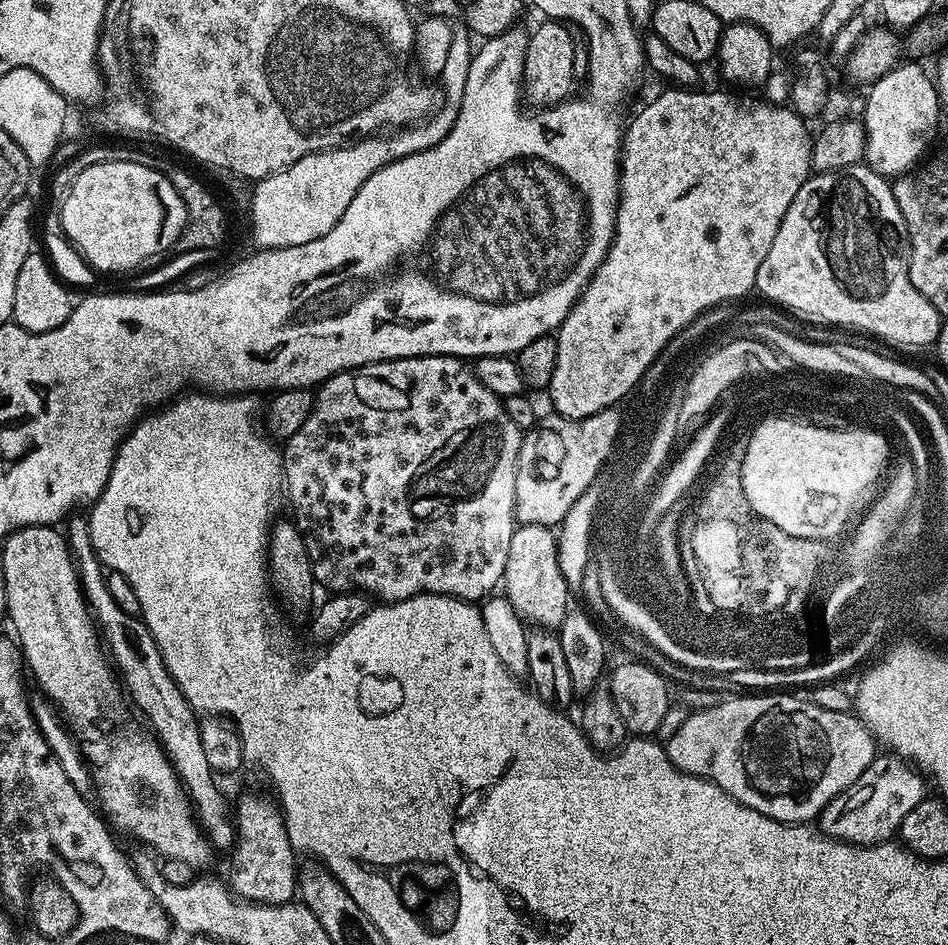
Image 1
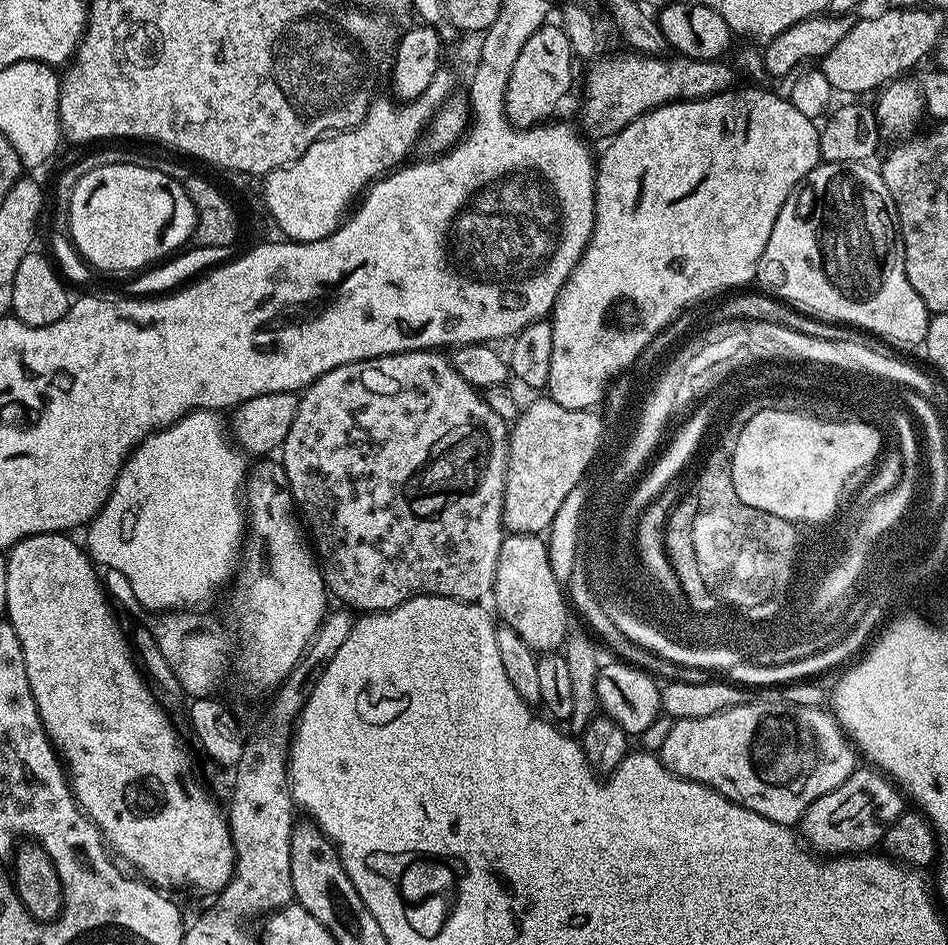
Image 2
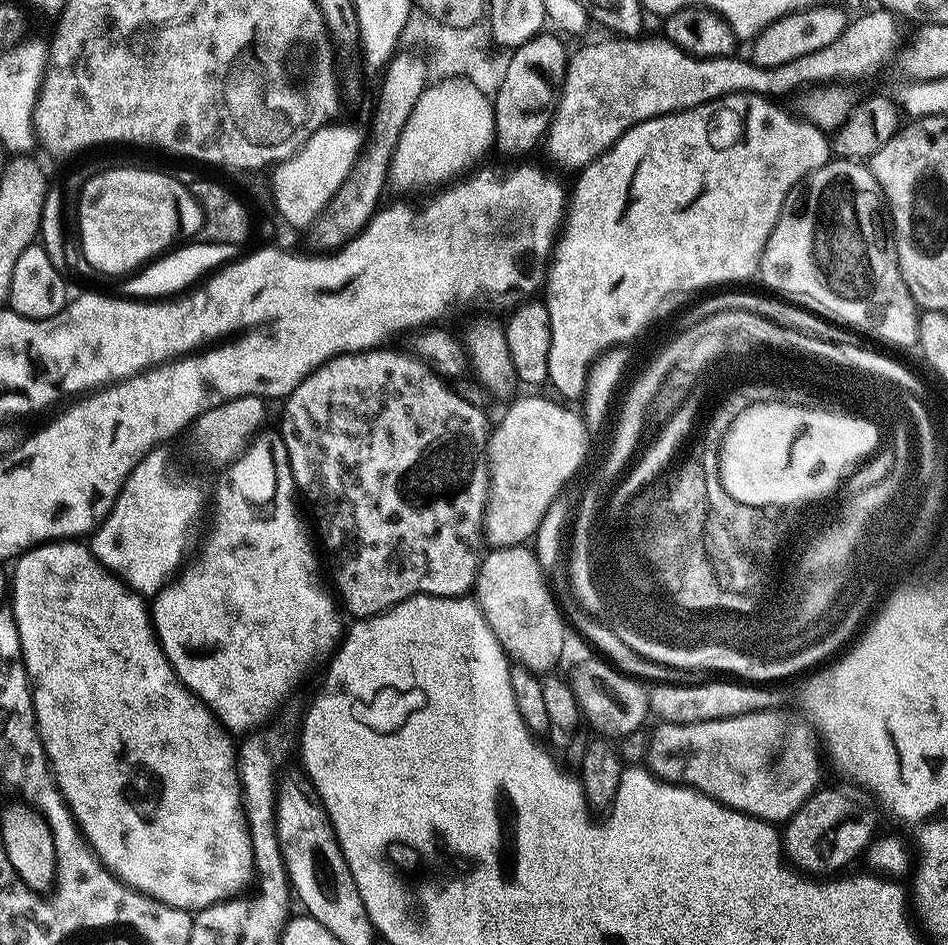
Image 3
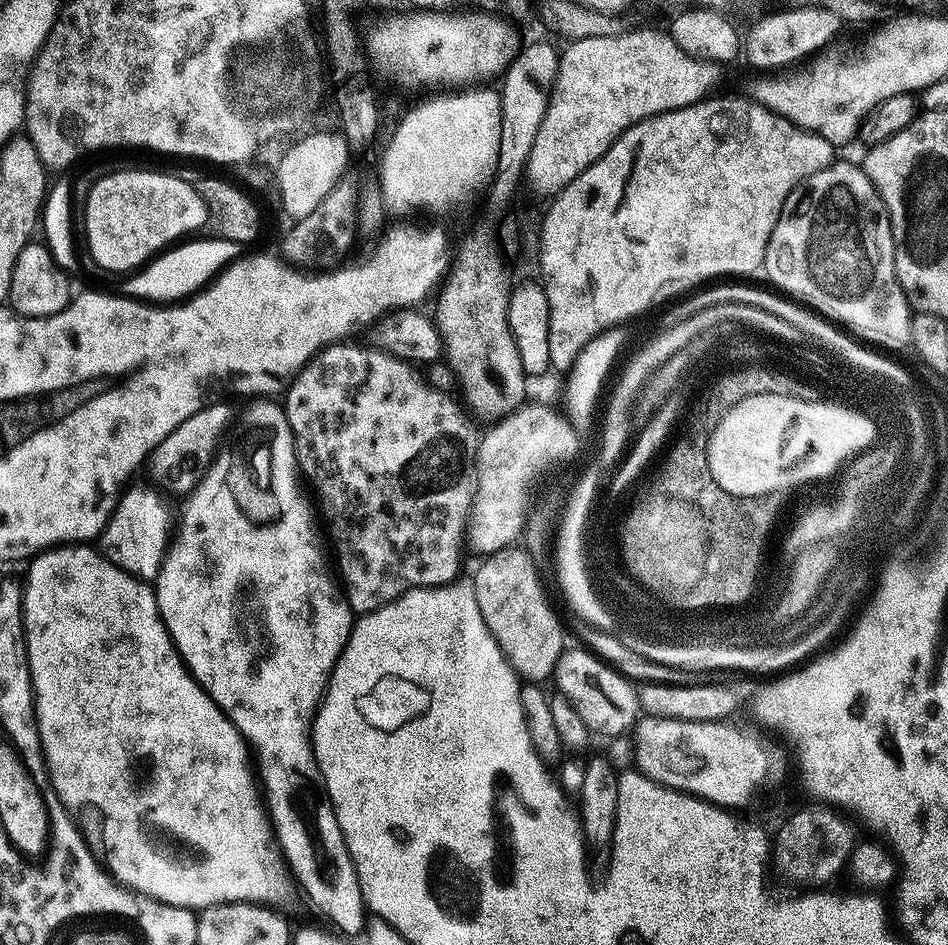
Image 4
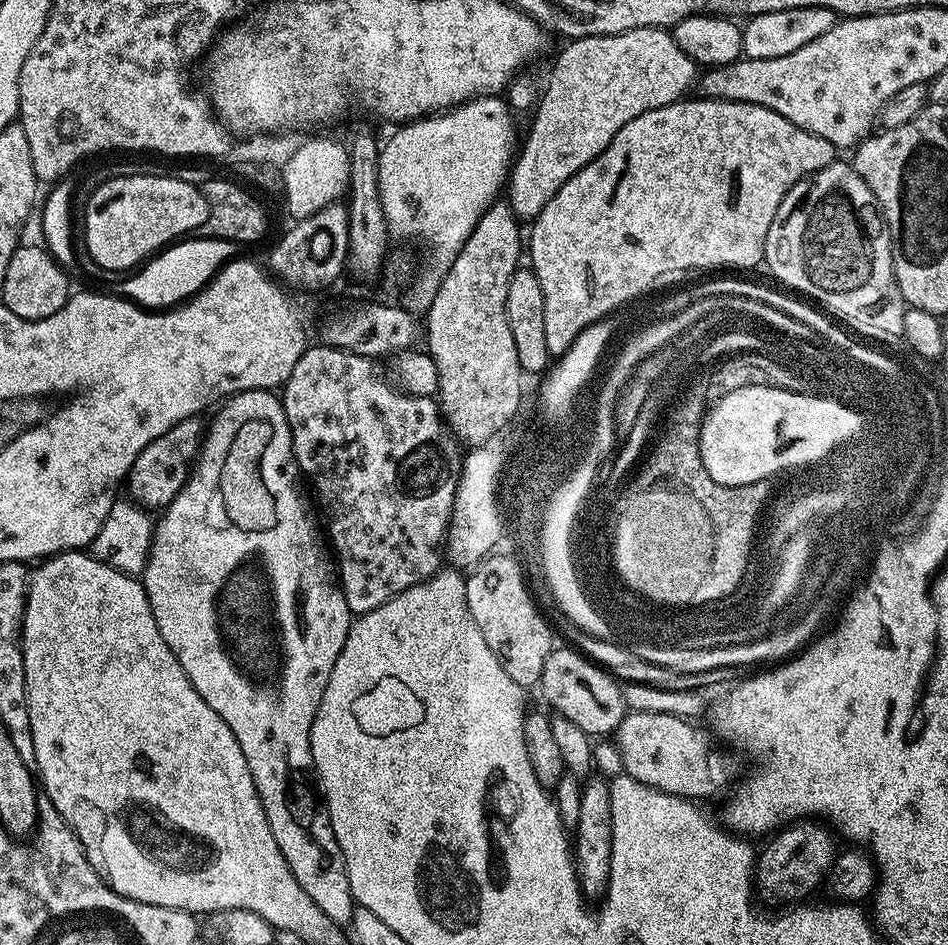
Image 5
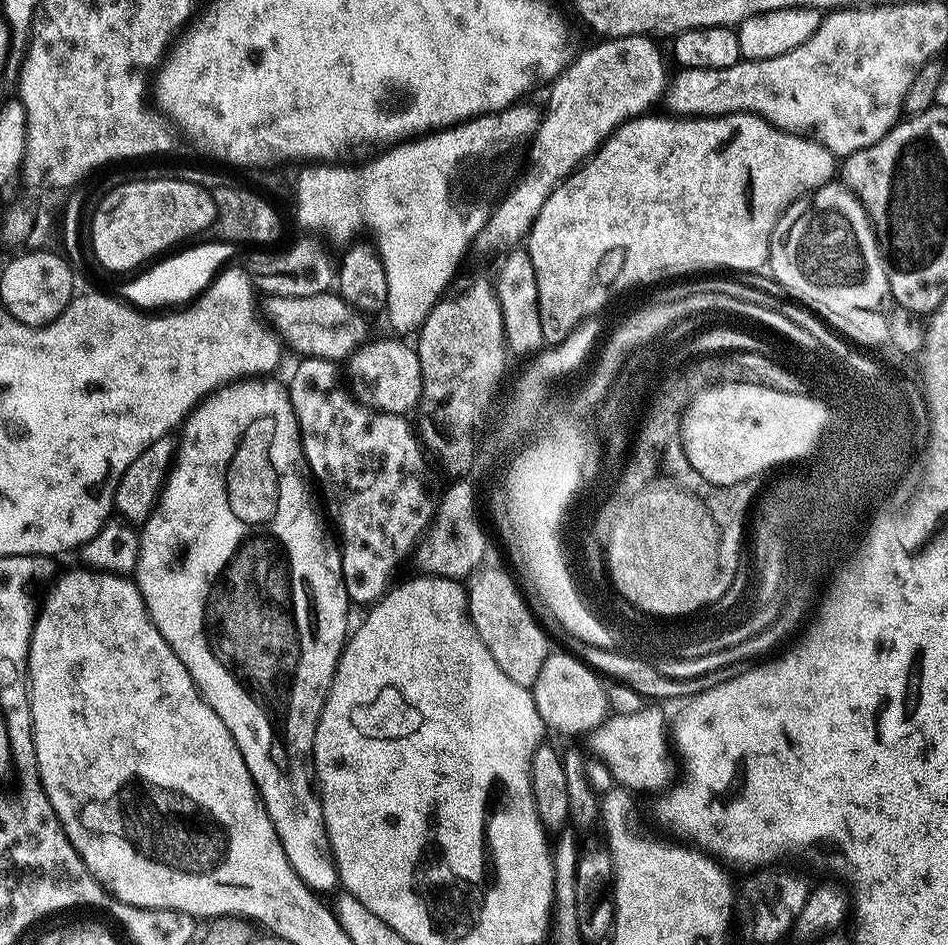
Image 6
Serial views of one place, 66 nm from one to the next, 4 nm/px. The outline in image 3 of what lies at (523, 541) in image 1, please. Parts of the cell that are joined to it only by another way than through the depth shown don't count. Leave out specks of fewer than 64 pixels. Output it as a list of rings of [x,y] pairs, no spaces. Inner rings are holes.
[[[524,544],[507,545],[505,548],[493,547],[483,553],[480,561],[480,570],[476,575],[474,585],[474,599],[480,605],[482,614],[494,630],[500,645],[507,653],[516,655],[517,663],[520,663],[530,671],[537,674],[548,674],[560,660],[564,652],[564,628],[566,632],[566,621],[560,605],[552,594],[549,581],[539,565],[538,558],[531,547]]]

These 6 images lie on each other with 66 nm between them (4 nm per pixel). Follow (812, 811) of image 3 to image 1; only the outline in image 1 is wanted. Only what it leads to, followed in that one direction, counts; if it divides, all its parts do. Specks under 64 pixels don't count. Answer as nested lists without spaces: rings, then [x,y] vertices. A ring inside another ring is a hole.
[[[892,754],[872,760],[858,779],[842,794],[832,799],[818,817],[824,835],[847,844],[874,845],[891,841],[900,829],[903,818],[925,799],[925,777],[911,764]]]

